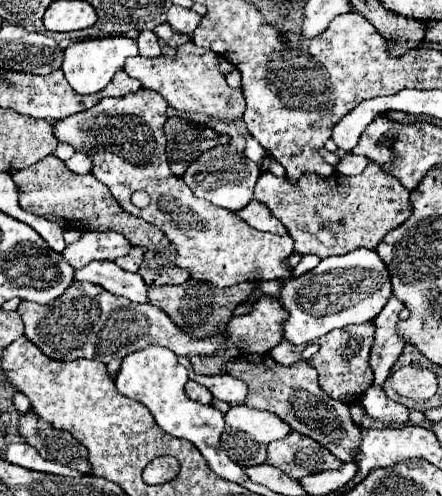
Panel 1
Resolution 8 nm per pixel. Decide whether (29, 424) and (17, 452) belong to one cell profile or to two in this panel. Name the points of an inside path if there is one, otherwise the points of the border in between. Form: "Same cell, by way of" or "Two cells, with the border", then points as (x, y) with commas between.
Two cells, with the border (25, 442), (35, 447), (46, 461), (53, 461), (54, 463), (71, 467), (81, 474)

